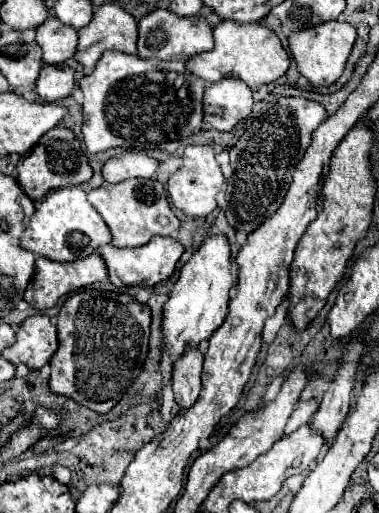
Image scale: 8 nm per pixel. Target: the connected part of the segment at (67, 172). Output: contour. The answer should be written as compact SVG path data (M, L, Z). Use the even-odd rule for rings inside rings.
M60 125L50 129L46 135L42 135L42 139L36 143L36 147L28 155L20 157L16 171L18 171L18 183L22 191L34 201L42 199L44 195L52 191L82 185L90 181L92 177L92 167L80 147L80 141L74 137L70 129L60 127Z

